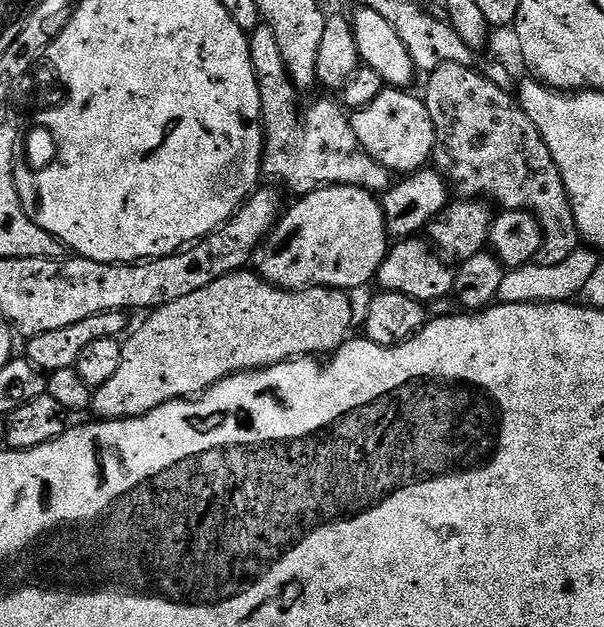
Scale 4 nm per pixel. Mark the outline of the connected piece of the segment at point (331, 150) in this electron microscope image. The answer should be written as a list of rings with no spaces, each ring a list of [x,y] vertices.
[[[260,27],[250,34],[249,40],[251,62],[255,68],[263,104],[265,144],[262,172],[266,176],[268,173],[273,180],[280,181],[275,182],[280,186],[292,185],[295,189],[301,189],[300,191],[306,190],[310,185],[356,185],[371,194],[379,195],[392,188],[392,174],[359,148],[348,114],[338,100],[313,102],[303,113],[303,125],[299,122],[299,109],[295,106],[297,90],[287,74],[280,52],[276,49],[271,29]]]

